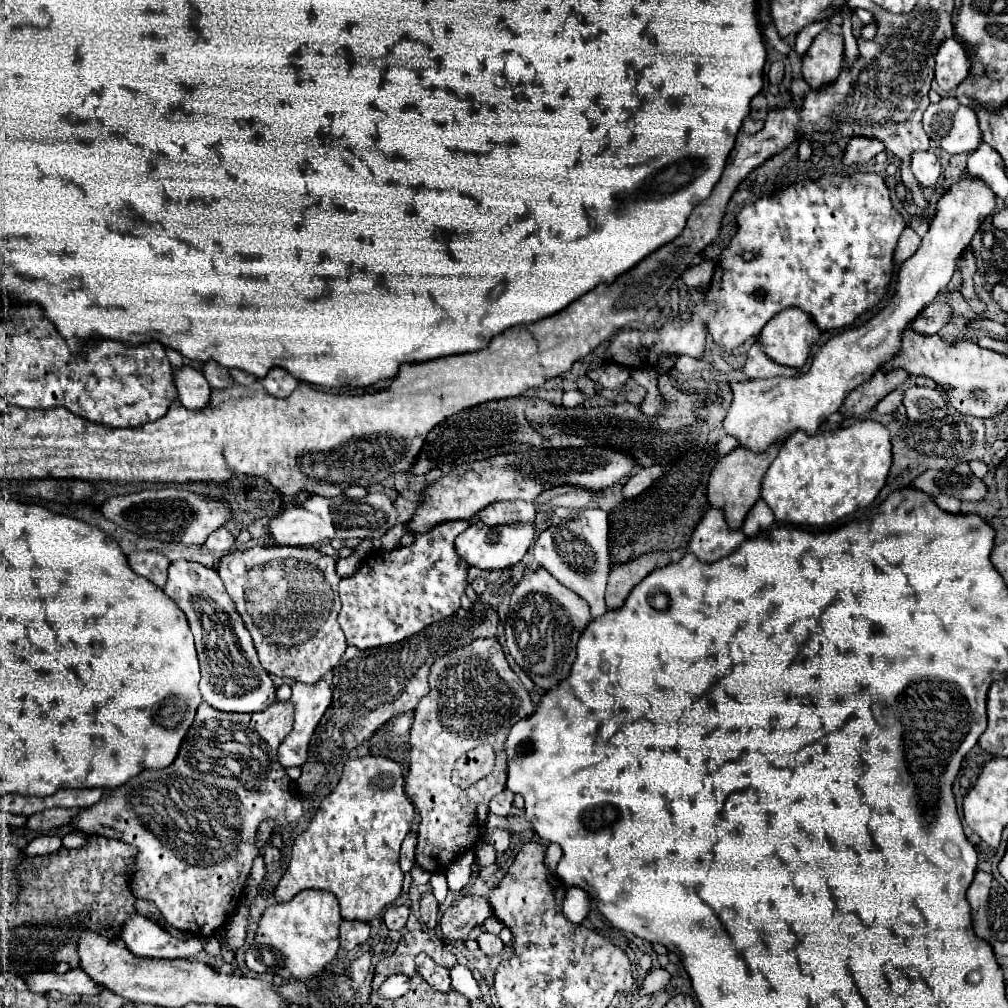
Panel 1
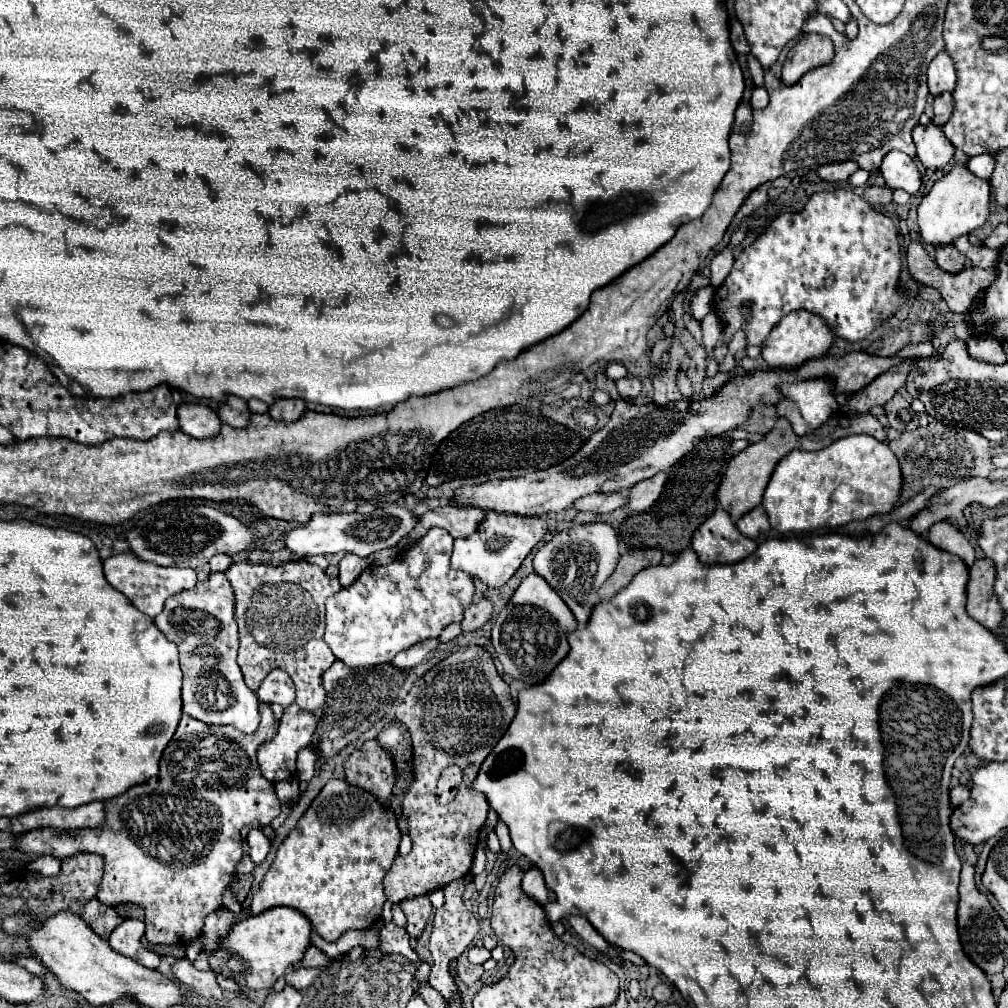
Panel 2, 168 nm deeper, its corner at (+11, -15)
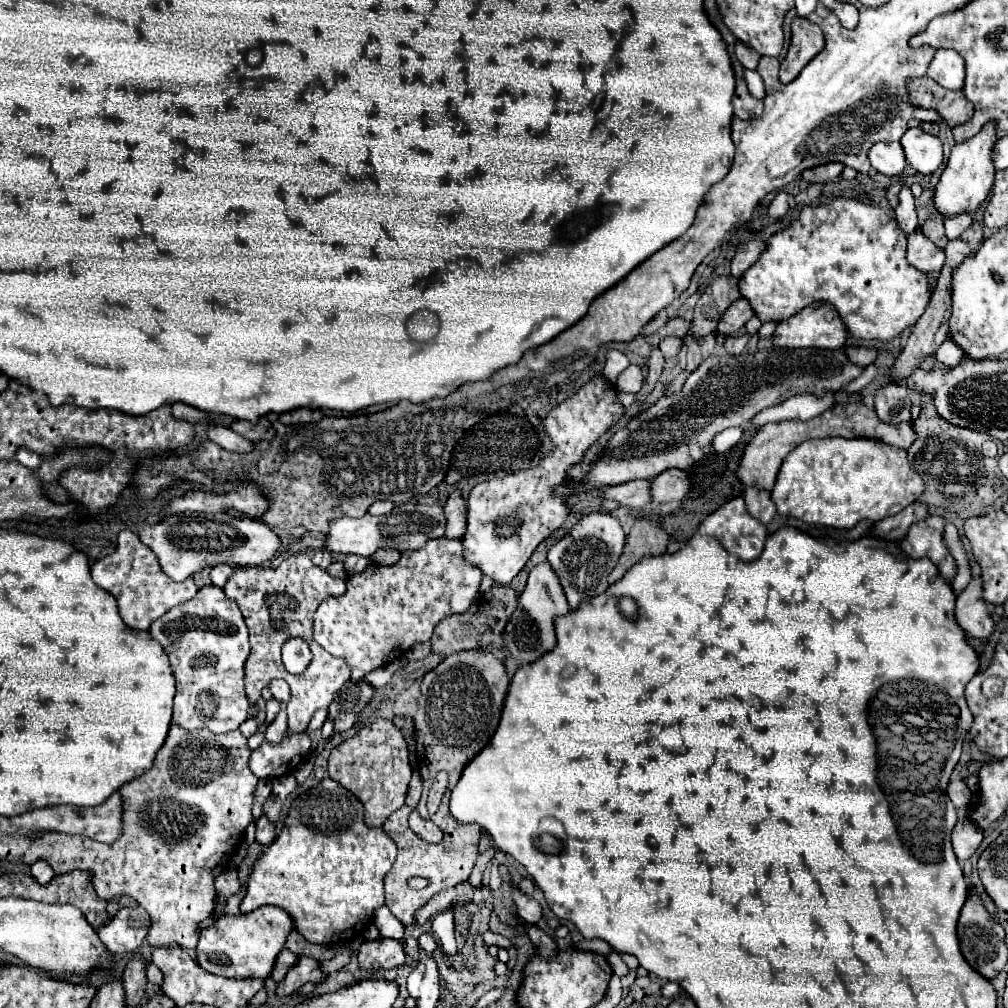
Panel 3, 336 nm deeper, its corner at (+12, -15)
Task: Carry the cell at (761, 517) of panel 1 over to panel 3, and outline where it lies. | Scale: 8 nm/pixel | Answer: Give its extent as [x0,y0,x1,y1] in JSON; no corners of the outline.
[744,488,776,524]

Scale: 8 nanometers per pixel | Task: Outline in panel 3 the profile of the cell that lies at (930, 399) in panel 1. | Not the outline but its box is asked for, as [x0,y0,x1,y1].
[874,382,910,422]

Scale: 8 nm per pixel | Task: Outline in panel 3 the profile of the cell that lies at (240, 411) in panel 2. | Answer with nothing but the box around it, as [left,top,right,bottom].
[232,418,274,442]

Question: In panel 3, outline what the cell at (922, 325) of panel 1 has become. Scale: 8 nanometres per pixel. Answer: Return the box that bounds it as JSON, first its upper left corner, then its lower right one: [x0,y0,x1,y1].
[844,346,876,368]

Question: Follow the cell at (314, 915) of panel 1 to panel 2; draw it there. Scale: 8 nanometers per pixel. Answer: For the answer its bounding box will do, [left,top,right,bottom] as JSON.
[209,906,311,990]

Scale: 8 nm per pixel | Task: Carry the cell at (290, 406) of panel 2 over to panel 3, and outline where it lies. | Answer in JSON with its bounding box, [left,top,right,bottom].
[280,408,324,424]

